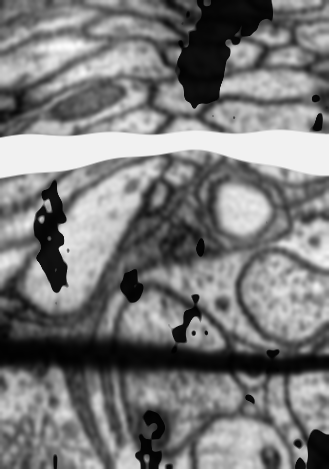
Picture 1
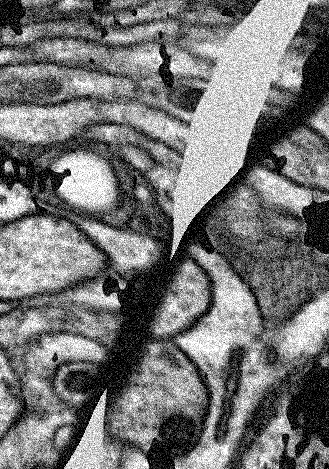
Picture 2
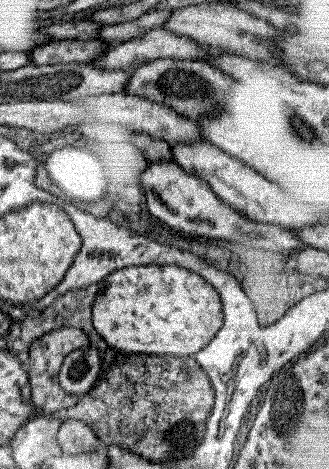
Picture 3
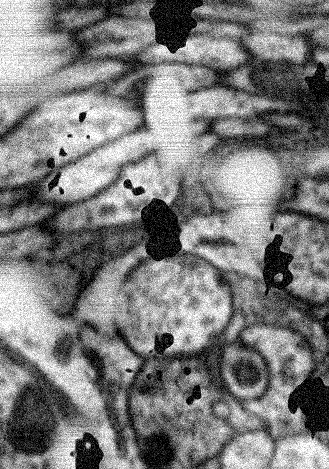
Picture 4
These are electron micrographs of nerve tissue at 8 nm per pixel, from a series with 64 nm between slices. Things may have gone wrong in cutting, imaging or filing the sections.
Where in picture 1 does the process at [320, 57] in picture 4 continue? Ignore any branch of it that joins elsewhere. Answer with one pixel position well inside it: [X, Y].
[293, 56]

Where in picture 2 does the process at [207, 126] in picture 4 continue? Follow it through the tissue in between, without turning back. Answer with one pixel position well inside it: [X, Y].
[160, 153]

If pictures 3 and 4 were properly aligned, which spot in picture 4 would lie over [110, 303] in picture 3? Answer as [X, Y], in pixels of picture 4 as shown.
[212, 294]

